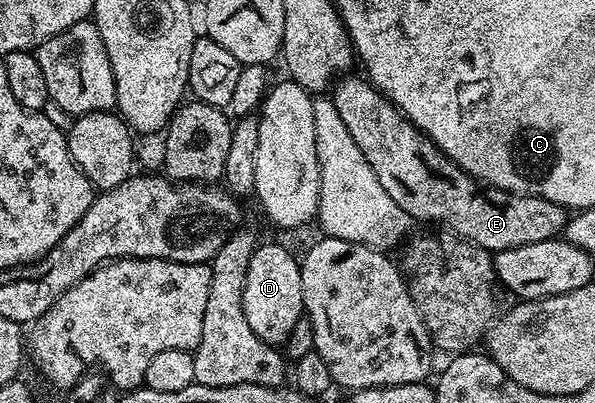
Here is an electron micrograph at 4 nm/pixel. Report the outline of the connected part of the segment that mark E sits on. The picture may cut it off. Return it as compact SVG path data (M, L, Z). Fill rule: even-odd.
M346 74L332 84L335 110L343 125L347 125L347 133L351 133L355 145L359 145L359 153L367 157L371 173L379 177L379 185L383 185L387 197L406 211L410 220L446 223L454 236L490 253L555 239L564 232L571 218L566 208L534 195L515 195L512 191L496 189L477 191L478 180L433 146L372 83L353 74Z

